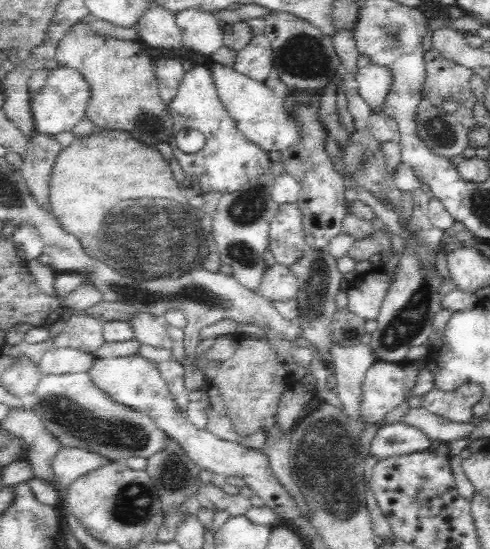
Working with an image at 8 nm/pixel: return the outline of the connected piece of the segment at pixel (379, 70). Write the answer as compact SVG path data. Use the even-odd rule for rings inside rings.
M370 61L368 66L362 66L357 70L356 80L360 95L374 110L376 106L382 106L385 103L394 83L394 75L388 65Z

